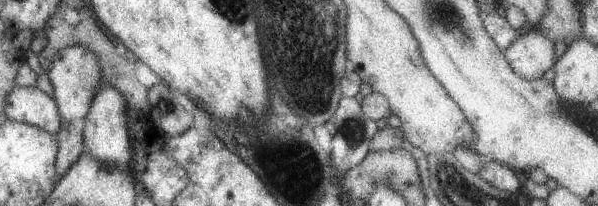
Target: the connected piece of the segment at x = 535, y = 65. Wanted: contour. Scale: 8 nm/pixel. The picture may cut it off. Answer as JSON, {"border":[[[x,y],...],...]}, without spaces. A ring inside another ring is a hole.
{"border":[[[527,27],[520,38],[503,51],[508,66],[520,78],[537,79],[555,63],[554,44],[537,28]]]}

